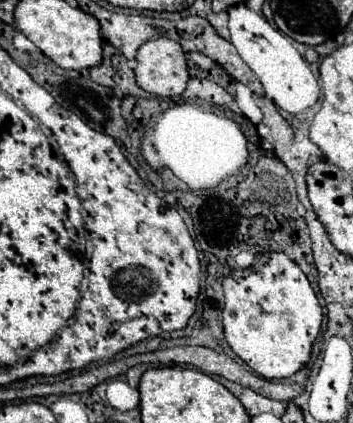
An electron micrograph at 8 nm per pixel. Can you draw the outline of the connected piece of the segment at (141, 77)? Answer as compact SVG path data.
M155 36L137 50L137 84L149 94L181 94L187 86L189 64L177 40Z

